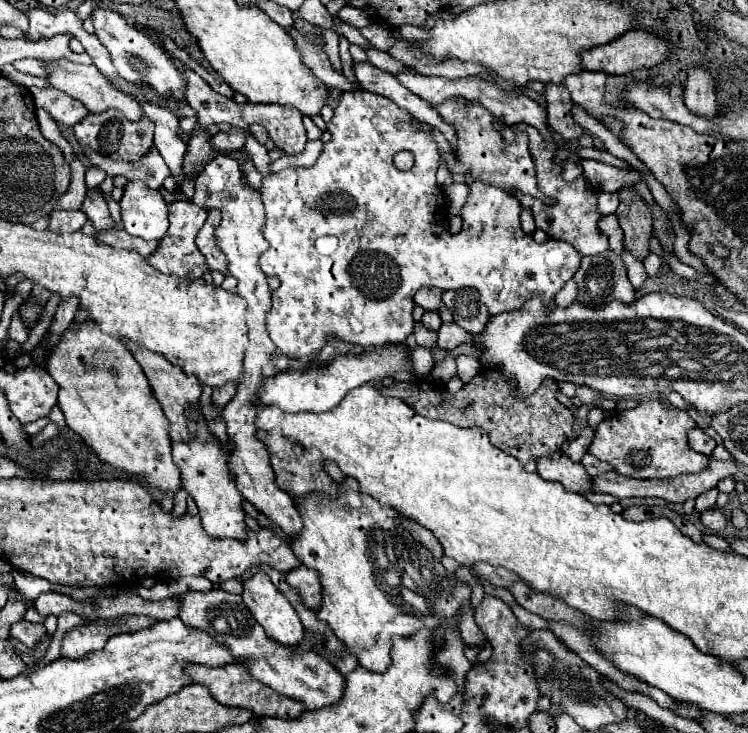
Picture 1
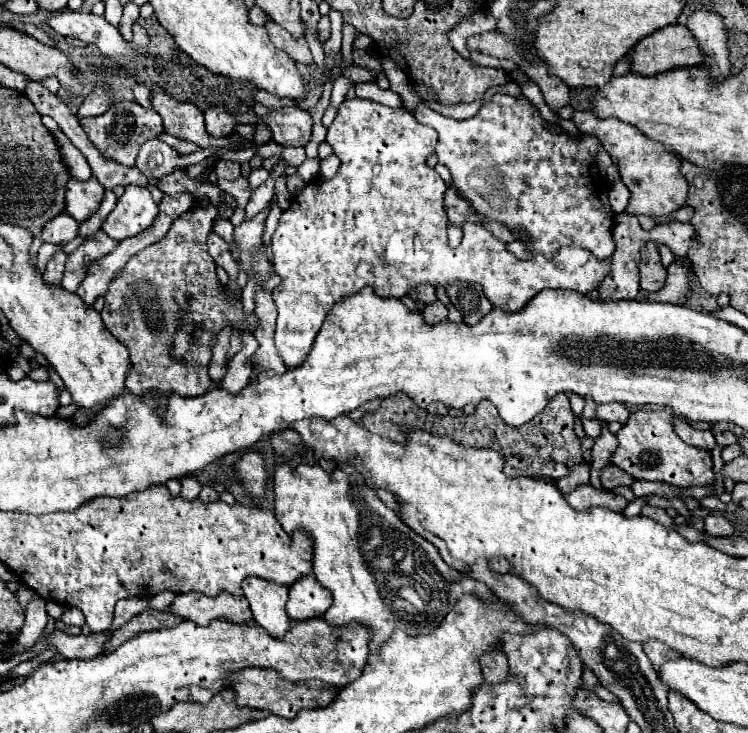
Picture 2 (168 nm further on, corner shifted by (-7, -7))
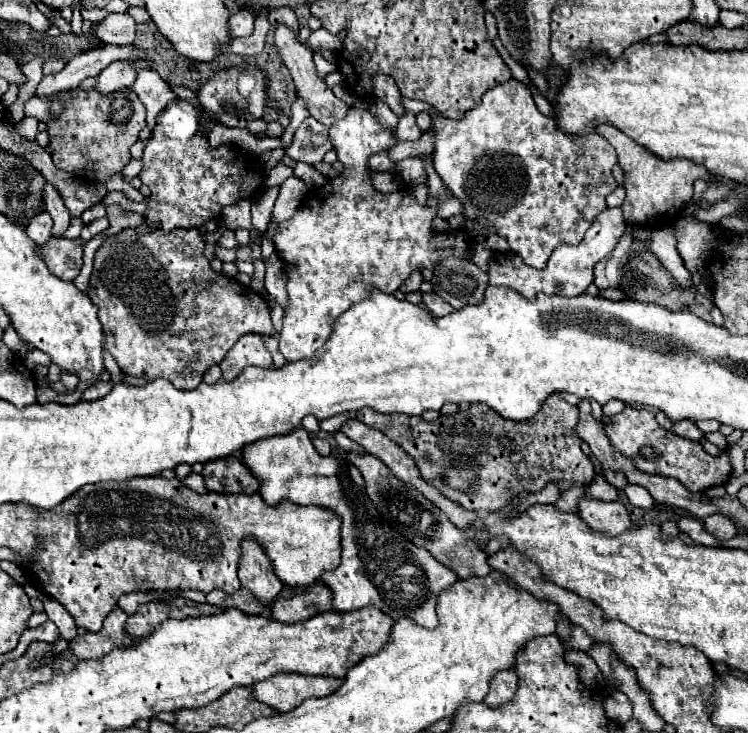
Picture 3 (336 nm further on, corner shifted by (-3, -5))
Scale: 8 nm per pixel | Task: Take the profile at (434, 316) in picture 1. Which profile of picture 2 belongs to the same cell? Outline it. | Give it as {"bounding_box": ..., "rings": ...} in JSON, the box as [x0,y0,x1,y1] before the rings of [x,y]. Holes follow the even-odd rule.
{"bounding_box":[422,302,448,324],"rings":[[[434,302],[432,306],[426,306],[422,310],[422,316],[424,316],[424,322],[426,324],[440,324],[448,318],[448,308],[442,304],[442,302]]]}

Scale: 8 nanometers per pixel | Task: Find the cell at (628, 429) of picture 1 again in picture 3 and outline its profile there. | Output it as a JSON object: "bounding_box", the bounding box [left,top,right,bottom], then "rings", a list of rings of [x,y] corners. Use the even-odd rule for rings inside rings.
{"bounding_box":[606,406,732,492],"rings":[[[626,406],[620,414],[612,416],[610,424],[606,424],[606,434],[618,452],[634,460],[640,472],[672,476],[680,480],[682,486],[690,492],[702,492],[712,486],[722,486],[728,482],[732,472],[728,450],[722,450],[720,456],[710,456],[708,452],[704,452],[704,448],[700,448],[700,442],[682,438],[660,428],[660,424],[656,424],[654,412],[646,408]]]}

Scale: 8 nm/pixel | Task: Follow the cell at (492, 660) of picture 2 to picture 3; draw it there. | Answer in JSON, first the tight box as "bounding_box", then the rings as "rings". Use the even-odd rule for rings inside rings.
{"bounding_box":[484,670,518,708],"rings":[[[514,670],[498,672],[494,676],[494,680],[490,682],[490,692],[484,698],[484,704],[490,706],[490,708],[500,708],[508,700],[512,700],[516,690],[518,690],[518,676],[516,676],[516,672]]]}

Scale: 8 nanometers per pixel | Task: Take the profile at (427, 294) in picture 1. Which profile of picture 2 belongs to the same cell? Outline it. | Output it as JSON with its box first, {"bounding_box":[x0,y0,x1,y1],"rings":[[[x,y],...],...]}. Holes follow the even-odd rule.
{"bounding_box":[410,286,438,304],"rings":[[[418,286],[416,290],[412,290],[410,292],[410,296],[412,296],[412,300],[420,300],[420,302],[424,302],[424,304],[432,304],[432,302],[436,302],[438,298],[436,298],[436,290],[434,290],[434,286]]]}

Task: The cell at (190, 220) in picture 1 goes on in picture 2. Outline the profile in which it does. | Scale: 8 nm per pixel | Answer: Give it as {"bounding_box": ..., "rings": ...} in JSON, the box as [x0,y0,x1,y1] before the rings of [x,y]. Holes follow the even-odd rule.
{"bounding_box":[102,206,256,414],"rings":[[[208,206],[192,208],[176,218],[160,242],[144,248],[122,272],[118,272],[118,278],[112,280],[112,286],[104,296],[106,304],[102,320],[116,340],[120,340],[130,352],[132,374],[128,374],[128,390],[138,398],[144,398],[146,394],[154,396],[158,400],[158,414],[166,412],[166,400],[172,394],[194,398],[202,396],[212,386],[208,376],[208,362],[212,358],[208,334],[200,334],[200,350],[190,354],[184,362],[176,362],[168,354],[168,342],[172,342],[172,330],[176,330],[182,312],[188,312],[200,322],[200,328],[212,330],[214,334],[218,334],[226,322],[240,330],[252,330],[252,326],[256,326],[256,318],[246,316],[242,304],[232,300],[226,288],[218,282],[216,262],[208,258],[206,238],[216,214],[218,208]]]}

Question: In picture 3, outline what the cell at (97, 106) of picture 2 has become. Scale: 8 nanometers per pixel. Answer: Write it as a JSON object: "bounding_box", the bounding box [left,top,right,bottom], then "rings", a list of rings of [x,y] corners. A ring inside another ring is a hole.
{"bounding_box":[96,60,152,92],"rings":[[[136,60],[134,64],[112,62],[108,68],[104,68],[98,74],[96,90],[100,90],[100,92],[114,92],[116,88],[132,86],[134,80],[136,80],[138,70],[142,70],[142,68],[152,68],[152,60]]]}

